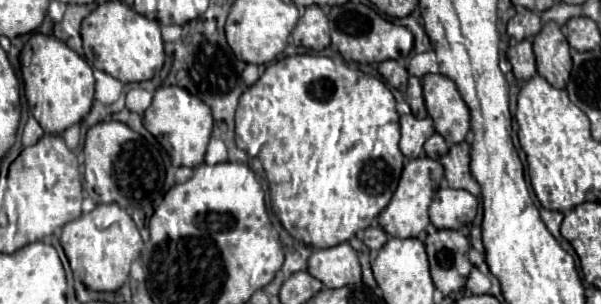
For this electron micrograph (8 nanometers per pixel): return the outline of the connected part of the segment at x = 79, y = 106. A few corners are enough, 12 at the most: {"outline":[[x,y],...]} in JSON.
{"outline":[[55,36],[21,52],[25,96],[47,134],[93,106],[91,66]]}

